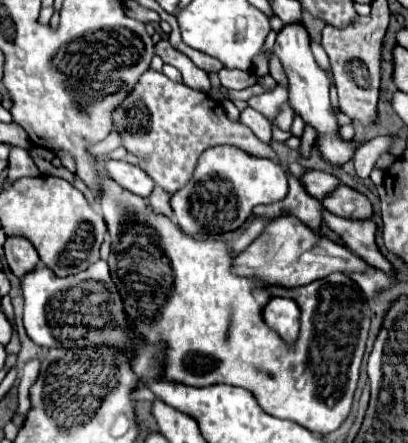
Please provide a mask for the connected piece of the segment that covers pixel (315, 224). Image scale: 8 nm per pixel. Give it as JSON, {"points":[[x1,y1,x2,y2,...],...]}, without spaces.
{"points":[[286,172,286,174,288,174,288,182,290,182,288,196,284,200,280,200,280,202,274,202,274,204,256,206,252,214,254,216,264,214,268,218,282,216,282,214,292,214,292,216,300,218,302,222,306,222,312,230,320,230,320,224,322,224,322,204,304,190,300,178,292,176,290,172]]}

